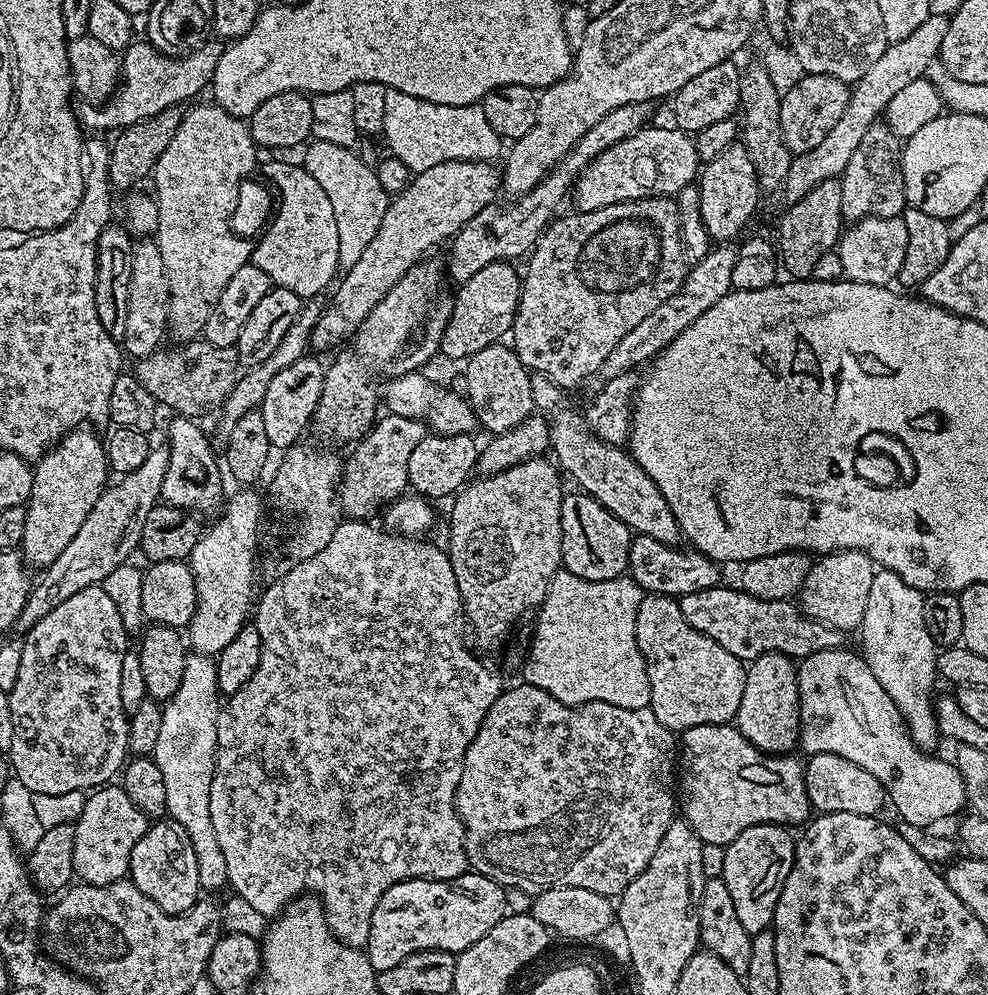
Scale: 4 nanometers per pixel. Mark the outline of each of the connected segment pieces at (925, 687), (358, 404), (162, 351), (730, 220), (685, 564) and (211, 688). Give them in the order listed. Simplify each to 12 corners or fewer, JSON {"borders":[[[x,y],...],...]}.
{"borders":[[[877,570],[864,660],[917,748],[941,739],[925,593]],[[415,264],[325,367],[314,428],[359,441],[382,400],[372,376],[421,371],[454,296]],[[161,347],[134,374],[163,407],[201,418],[232,393],[235,348]],[[743,143],[699,173],[709,241],[735,241],[762,197]],[[633,535],[627,575],[673,598],[721,583],[695,550]],[[189,655],[152,755],[206,892],[225,887],[210,819],[215,661]]]}

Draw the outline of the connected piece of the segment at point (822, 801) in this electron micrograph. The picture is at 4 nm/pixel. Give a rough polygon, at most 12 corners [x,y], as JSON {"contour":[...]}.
{"contour":[[838,754],[807,757],[802,792],[817,813],[876,816],[882,782]]}

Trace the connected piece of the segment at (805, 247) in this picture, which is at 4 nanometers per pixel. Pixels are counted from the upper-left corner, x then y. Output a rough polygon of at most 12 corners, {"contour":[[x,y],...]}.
{"contour":[[818,182],[787,205],[778,260],[812,276],[840,243],[842,186]]}

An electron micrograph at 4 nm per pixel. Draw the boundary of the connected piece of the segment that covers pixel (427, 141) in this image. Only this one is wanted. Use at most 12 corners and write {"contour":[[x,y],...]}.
{"contour":[[383,94],[387,151],[420,173],[492,162],[502,137],[481,105]]}

